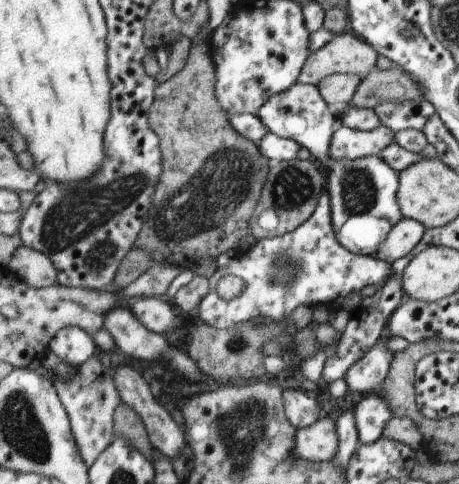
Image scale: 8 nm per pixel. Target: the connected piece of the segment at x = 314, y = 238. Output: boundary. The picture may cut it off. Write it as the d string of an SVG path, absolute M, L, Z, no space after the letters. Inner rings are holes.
M327 193L322 194L315 213L298 229L291 233L260 239L251 248L244 248L236 253L225 267L218 267L208 279L208 294L199 302L197 310L202 322L217 329L227 329L246 321L259 323L279 323L291 316L297 306L325 306L329 314L342 309L343 301L351 292L359 293L365 286L381 287L393 274L391 263L384 262L371 255L355 255L347 251L336 240L331 225L330 199ZM233 275L243 281L243 290L232 300L222 300L217 296L216 285L220 278Z

